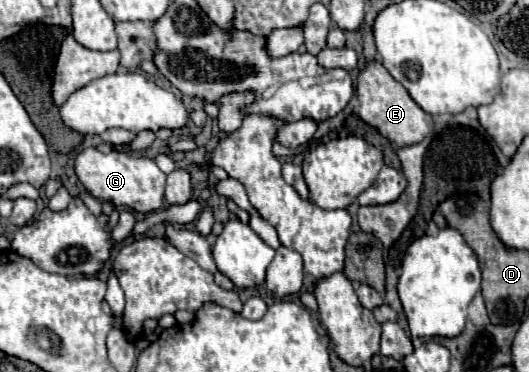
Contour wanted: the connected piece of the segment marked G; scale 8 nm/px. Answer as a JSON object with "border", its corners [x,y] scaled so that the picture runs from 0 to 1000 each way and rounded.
{"border":[[[163,398],[147,414],[140,452],[159,505],[189,543],[212,543],[223,559],[242,559],[265,575],[295,570],[310,554],[314,468],[280,419],[242,414],[231,403],[212,403],[208,414],[193,414],[185,398]]]}

